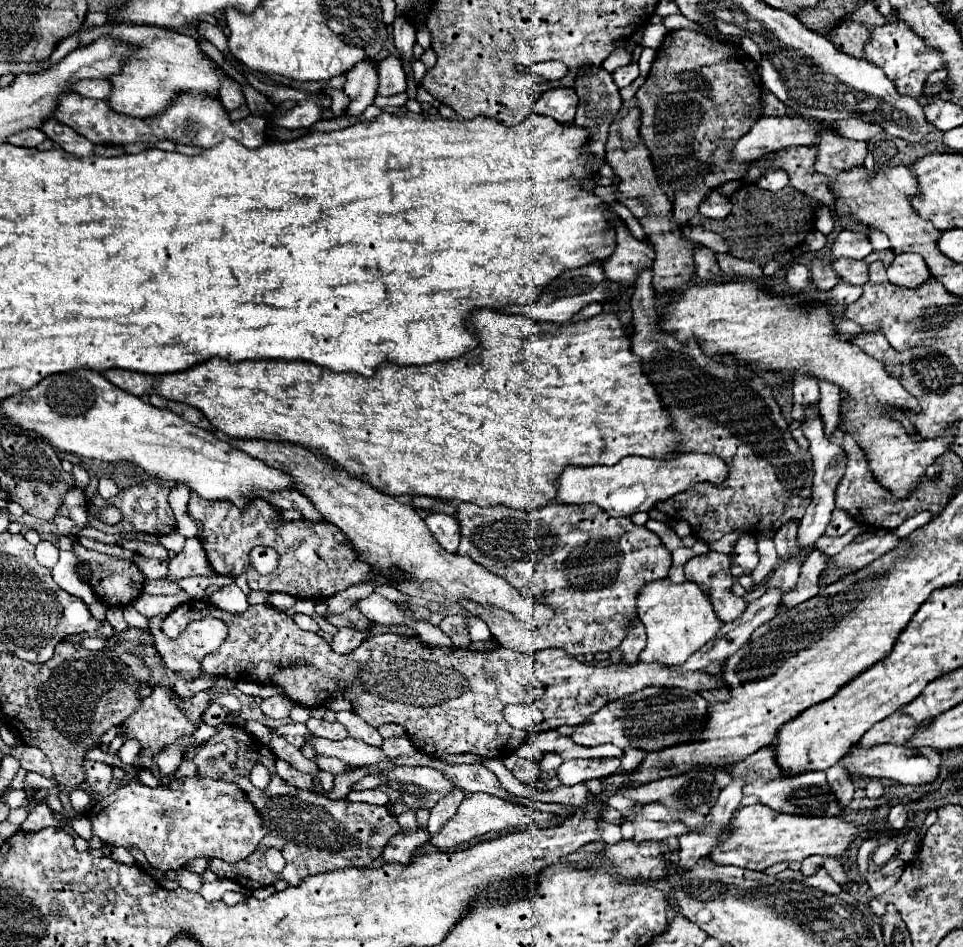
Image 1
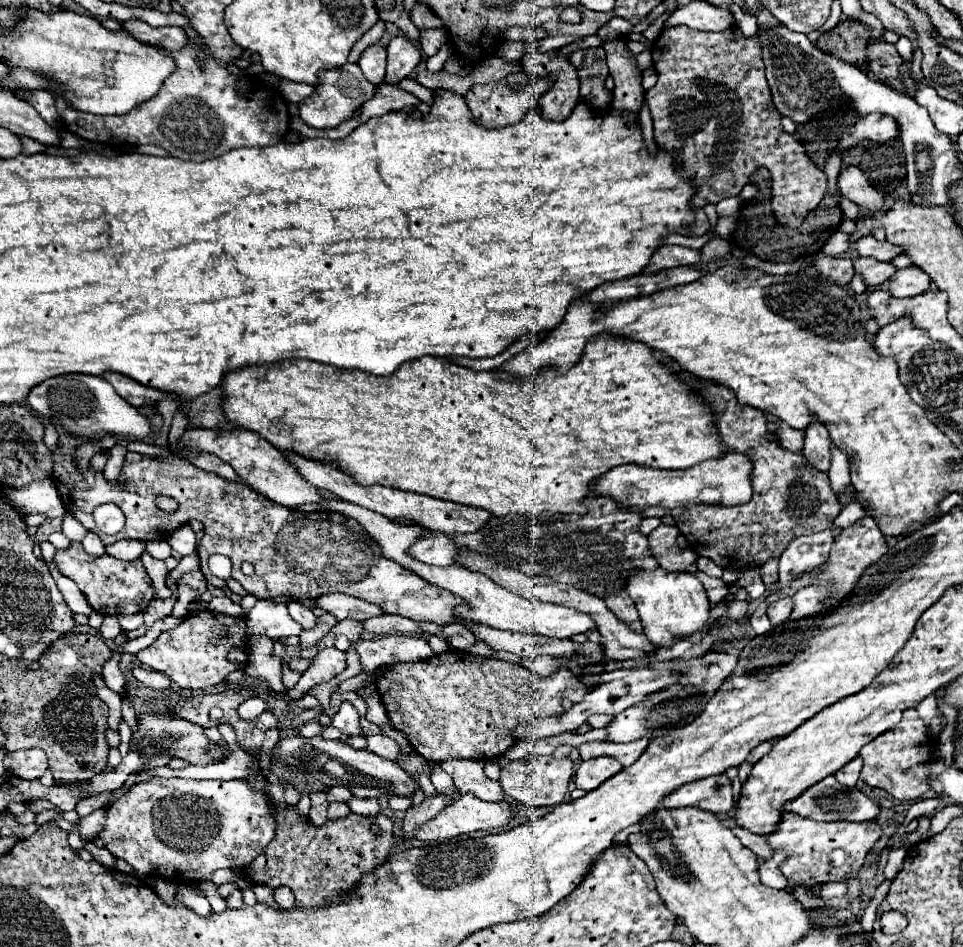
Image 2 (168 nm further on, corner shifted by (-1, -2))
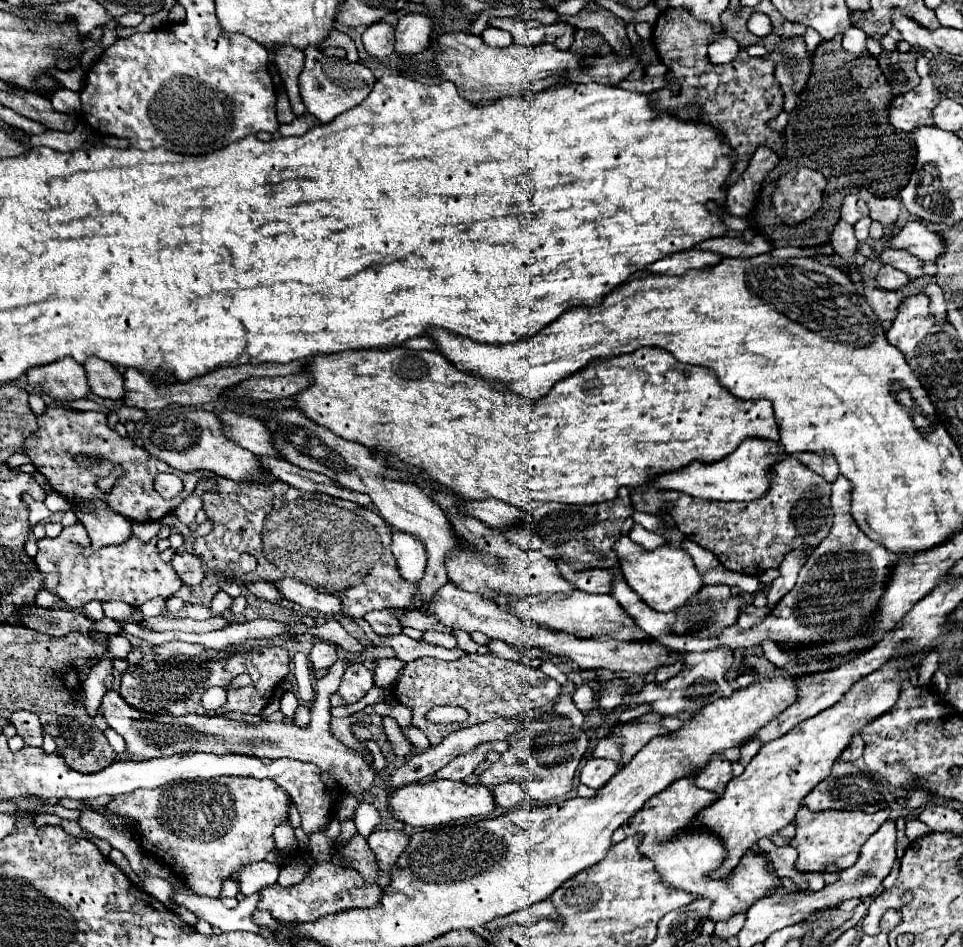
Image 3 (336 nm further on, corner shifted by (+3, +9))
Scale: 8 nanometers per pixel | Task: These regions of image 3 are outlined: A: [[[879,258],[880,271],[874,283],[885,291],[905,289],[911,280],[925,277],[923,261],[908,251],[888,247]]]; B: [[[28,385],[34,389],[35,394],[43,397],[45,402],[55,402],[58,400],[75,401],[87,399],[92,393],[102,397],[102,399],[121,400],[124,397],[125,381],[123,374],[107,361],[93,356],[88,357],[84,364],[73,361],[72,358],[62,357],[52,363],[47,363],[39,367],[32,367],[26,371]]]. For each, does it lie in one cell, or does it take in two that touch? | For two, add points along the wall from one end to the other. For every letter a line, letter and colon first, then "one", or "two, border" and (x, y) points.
A: two, border (880, 265), (890, 264), (898, 268), (910, 280)
B: two, border (82, 364), (87, 386), (91, 392)

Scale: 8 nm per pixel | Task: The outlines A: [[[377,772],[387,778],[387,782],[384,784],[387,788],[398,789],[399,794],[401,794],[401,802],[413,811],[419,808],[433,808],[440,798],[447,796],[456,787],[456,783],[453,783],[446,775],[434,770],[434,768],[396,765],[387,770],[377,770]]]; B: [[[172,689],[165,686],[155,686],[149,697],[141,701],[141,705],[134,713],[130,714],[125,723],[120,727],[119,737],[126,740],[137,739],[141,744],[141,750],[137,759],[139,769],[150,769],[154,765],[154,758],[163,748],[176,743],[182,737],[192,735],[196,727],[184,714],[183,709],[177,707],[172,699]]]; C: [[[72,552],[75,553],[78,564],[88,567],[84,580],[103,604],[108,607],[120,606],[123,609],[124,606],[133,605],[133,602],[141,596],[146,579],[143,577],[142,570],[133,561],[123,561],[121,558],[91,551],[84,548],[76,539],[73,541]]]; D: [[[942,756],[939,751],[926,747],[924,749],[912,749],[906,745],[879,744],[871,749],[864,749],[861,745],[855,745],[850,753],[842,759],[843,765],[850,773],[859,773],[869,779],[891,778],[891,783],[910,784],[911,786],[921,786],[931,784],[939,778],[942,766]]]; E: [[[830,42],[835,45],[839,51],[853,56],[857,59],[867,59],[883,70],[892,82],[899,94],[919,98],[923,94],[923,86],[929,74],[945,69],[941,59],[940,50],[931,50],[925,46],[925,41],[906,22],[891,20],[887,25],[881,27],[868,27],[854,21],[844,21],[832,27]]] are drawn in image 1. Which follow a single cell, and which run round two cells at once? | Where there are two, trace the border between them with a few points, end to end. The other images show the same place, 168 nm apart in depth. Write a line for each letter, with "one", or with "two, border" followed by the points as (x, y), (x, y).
A: one
B: one
C: one
D: one
E: two, border (871, 28), (870, 37), (863, 46), (864, 58)

